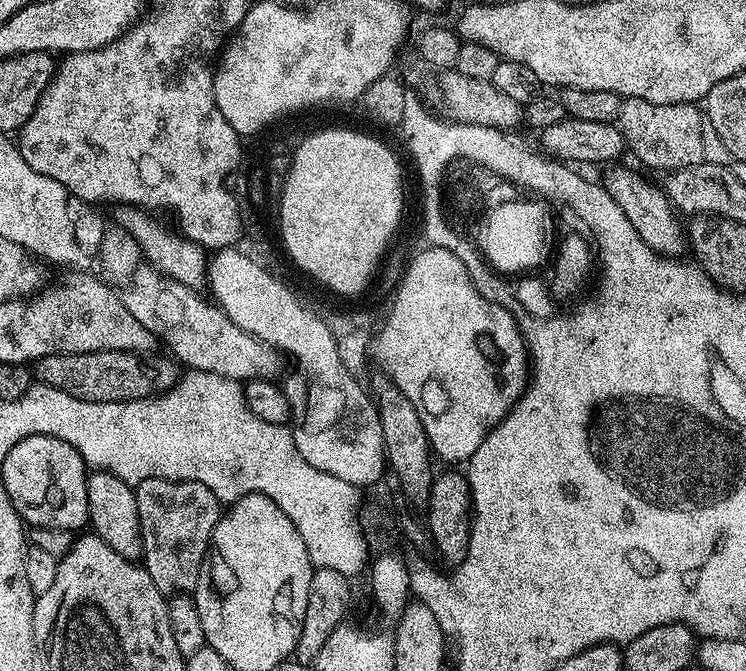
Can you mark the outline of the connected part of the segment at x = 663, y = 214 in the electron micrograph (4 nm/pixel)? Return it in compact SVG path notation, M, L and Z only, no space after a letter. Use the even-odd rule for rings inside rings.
M612 166L605 171L609 172L602 177L602 183L610 198L618 202L622 214L626 214L630 226L638 230L638 238L642 238L642 242L646 242L646 246L650 246L650 250L654 250L660 256L683 257L683 252L686 252L686 228L684 224L680 225L681 217L668 203L663 189L657 185L655 188L646 177L639 176L632 168L616 167L620 166Z

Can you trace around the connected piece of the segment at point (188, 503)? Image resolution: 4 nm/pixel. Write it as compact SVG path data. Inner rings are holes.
M150 478L135 485L135 489L144 551L142 557L144 569L150 574L150 578L154 578L154 586L158 586L158 590L165 598L195 593L200 571L204 569L210 551L212 535L222 515L222 501L210 490L206 490L202 482L193 480Z

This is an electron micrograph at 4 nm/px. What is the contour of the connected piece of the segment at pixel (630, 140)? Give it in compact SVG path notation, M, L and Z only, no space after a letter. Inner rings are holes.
M623 97L620 102L618 127L624 135L624 143L629 153L633 152L642 163L656 172L667 174L680 168L690 168L703 161L702 130L705 119L696 104L655 104L642 98Z

